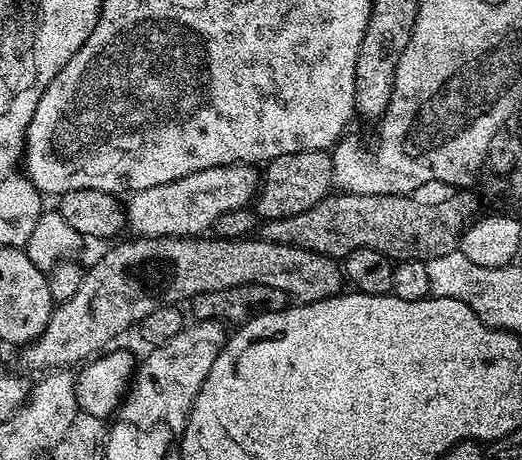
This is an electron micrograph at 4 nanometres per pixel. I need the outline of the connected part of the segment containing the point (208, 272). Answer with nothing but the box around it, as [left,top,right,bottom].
[21,236,344,372]

